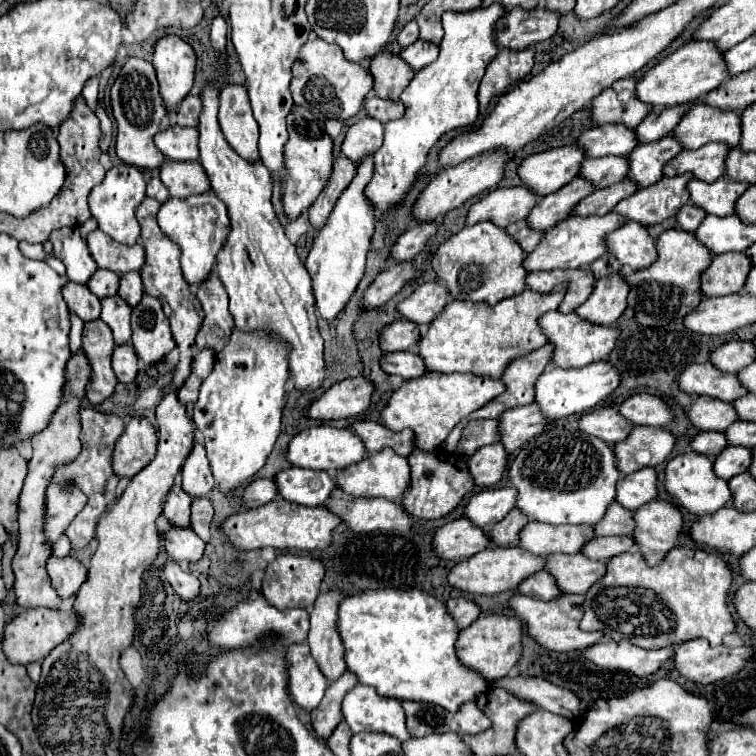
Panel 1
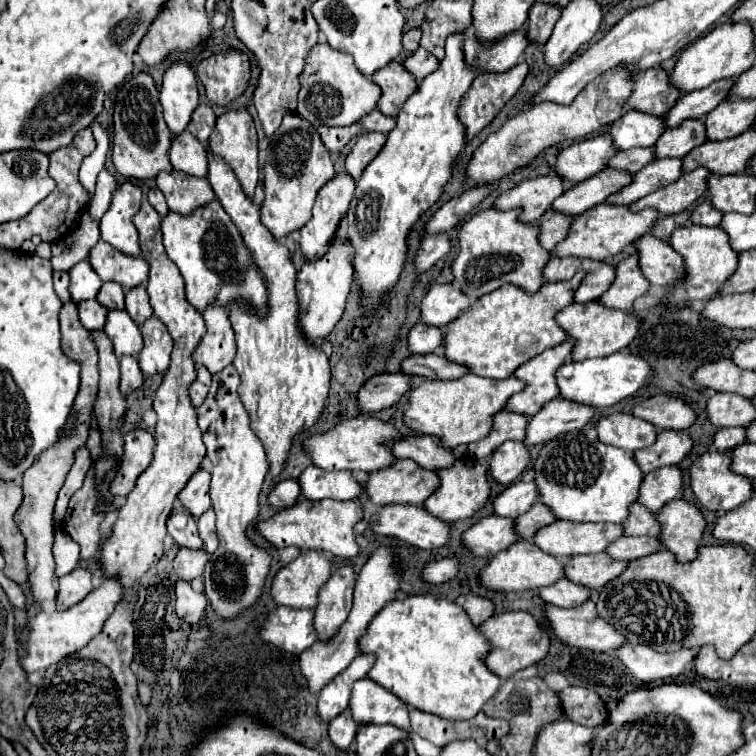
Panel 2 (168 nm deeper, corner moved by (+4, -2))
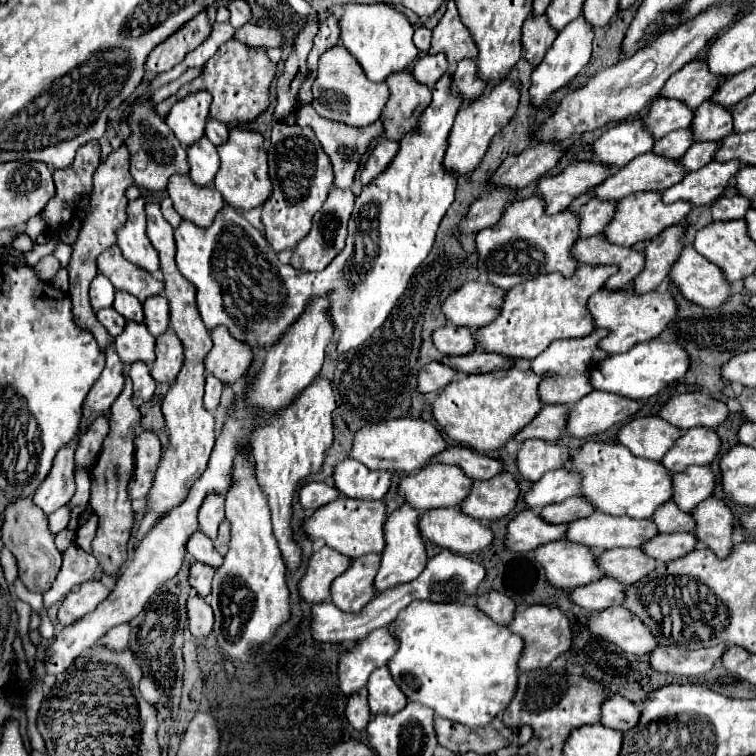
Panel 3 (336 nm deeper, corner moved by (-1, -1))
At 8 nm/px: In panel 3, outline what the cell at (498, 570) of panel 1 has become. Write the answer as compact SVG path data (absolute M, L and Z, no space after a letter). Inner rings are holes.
M559 539L537 547L533 553L547 583L557 589L575 589L601 577L589 547Z

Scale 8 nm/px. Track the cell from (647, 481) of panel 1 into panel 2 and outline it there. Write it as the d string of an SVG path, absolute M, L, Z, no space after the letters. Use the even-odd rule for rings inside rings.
M666 466L646 474L638 502L652 508L652 512L660 512L666 502L680 498L682 490L684 490L684 476L680 466Z

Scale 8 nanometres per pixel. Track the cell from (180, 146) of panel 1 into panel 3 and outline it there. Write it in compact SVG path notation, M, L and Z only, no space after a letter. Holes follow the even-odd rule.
M201 137L197 143L193 143L187 149L187 159L189 159L189 177L197 185L209 185L215 179L215 173L219 169L219 155L215 145L207 139Z

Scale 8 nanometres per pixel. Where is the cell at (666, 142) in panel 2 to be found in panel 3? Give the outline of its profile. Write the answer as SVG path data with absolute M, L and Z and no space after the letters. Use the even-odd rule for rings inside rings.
M711 101L701 103L701 107L695 109L691 131L693 141L719 141L727 137L733 131L733 119L729 109Z

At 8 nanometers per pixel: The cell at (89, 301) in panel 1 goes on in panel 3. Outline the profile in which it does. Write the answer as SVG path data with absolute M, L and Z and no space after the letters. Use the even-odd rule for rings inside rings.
M113 307L101 309L101 311L97 311L95 315L97 315L99 323L109 331L111 337L117 337L117 335L123 331L123 327L125 327L125 319L123 319Z

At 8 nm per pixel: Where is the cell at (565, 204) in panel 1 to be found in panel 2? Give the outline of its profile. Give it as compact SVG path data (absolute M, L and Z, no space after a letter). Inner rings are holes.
M606 168L592 178L578 182L574 188L566 190L564 196L554 200L554 208L558 212L568 212L570 216L578 216L586 212L588 208L594 208L600 202L606 202L608 196L620 192L624 186L632 182L634 174L624 172L624 170L614 170Z

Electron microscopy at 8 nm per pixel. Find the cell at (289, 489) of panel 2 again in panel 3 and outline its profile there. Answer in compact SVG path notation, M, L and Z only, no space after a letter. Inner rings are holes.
M307 483L305 487L299 489L299 505L305 509L317 509L337 497L339 497L337 489L325 483Z

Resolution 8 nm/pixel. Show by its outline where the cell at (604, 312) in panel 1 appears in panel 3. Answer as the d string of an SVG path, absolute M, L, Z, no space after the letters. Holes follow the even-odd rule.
M673 225L647 243L647 247L643 249L645 271L641 271L637 279L633 279L633 291L637 295L657 291L659 285L667 281L671 263L679 257L679 251L685 247L681 239L683 239L683 227Z

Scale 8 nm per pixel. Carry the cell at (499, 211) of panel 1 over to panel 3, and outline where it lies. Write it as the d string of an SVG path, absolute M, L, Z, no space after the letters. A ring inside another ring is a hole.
M573 163L557 175L541 177L537 181L537 197L545 199L545 213L555 215L567 209L567 205L581 193L593 189L609 177L611 169L601 163Z

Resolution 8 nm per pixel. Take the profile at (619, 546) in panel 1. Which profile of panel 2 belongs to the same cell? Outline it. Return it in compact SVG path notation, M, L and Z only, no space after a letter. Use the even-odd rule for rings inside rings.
M622 536L620 540L612 542L606 548L606 552L614 560L638 560L638 558L644 558L658 550L664 550L664 546L658 538L652 538L652 536L638 536L638 538Z

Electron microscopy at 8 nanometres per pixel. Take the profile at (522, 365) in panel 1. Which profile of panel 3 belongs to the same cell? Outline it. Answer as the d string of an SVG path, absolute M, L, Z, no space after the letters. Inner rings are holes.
M595 329L587 337L559 339L553 341L541 355L537 355L537 359L531 359L531 371L541 377L539 399L545 405L575 405L583 395L593 391L593 387L589 385L589 369L593 365L593 353L597 349L597 343L605 335L605 329Z

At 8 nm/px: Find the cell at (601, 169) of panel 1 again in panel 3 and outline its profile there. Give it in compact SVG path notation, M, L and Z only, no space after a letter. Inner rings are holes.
M679 129L679 131L673 131L673 133L657 139L651 151L657 151L657 155L669 155L669 159L679 159L691 145L693 145L691 131Z

